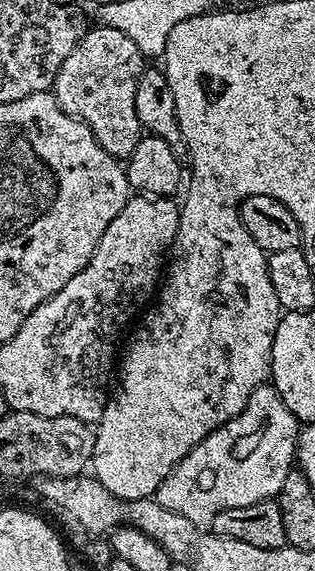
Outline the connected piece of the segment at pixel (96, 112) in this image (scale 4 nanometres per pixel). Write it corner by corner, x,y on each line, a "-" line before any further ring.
104,25
95,28
89,28
74,51
66,55
66,63
56,76
54,96
62,111
90,127
94,139
107,153
126,159
142,136
138,111
134,111
134,91
146,68
146,58
122,31

